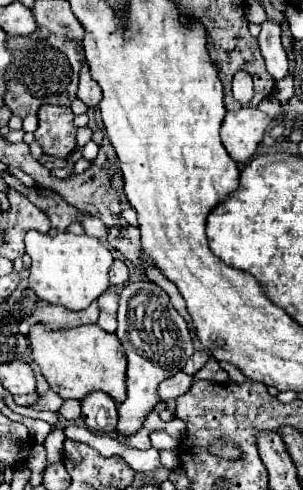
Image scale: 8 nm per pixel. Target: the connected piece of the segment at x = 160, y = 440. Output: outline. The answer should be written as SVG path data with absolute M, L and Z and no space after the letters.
M158 430L158 432L152 432L150 434L150 440L152 440L152 446L156 448L156 450L176 450L178 448L178 444L164 432L164 430Z

